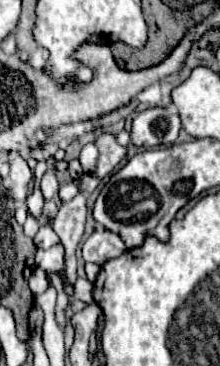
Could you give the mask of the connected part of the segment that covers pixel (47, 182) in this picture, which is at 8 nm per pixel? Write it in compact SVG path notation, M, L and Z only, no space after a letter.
M48 157L48 169L46 169L46 173L44 173L42 181L40 181L44 199L50 199L58 191L58 181L56 181L56 175L54 175L54 163L56 163L56 159Z

